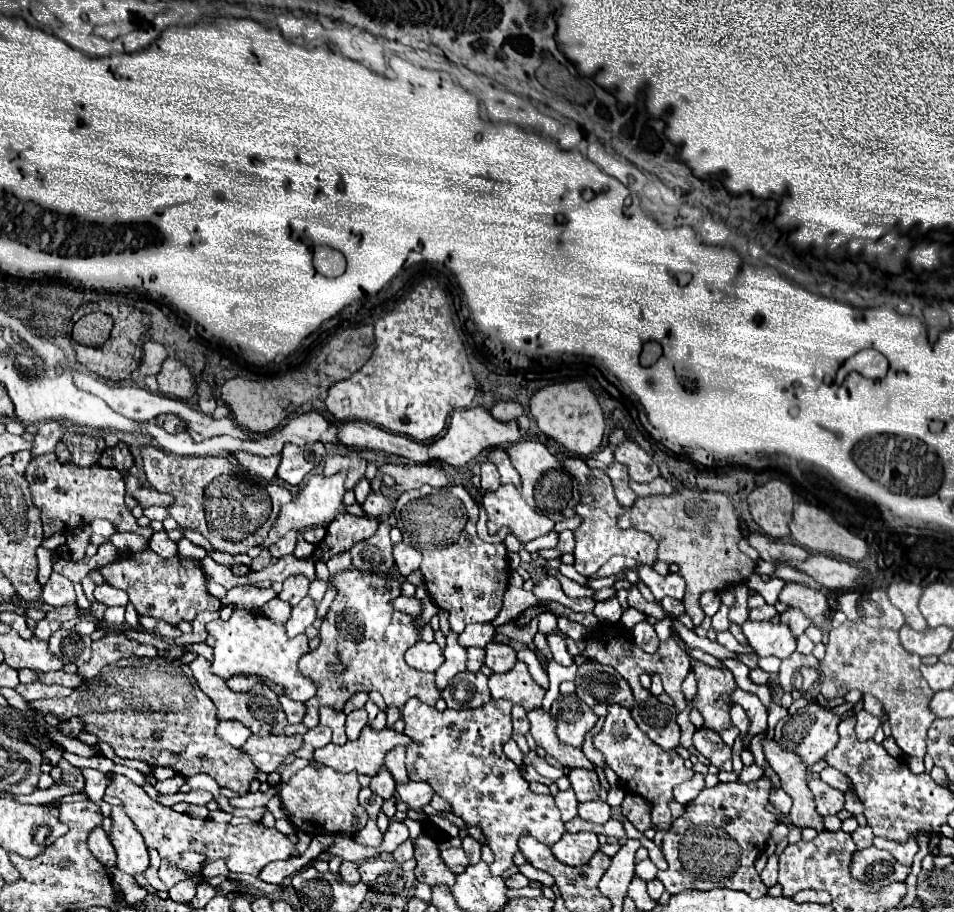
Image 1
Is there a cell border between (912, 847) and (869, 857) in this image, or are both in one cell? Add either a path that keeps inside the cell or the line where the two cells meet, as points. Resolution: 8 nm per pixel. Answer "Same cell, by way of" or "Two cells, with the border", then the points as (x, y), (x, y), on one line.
Two cells, with the border (873, 845), (876, 848), (890, 852), (898, 862), (911, 865)

